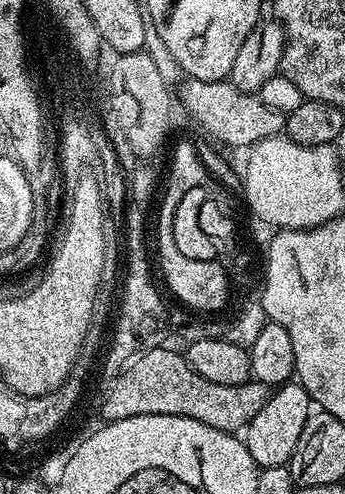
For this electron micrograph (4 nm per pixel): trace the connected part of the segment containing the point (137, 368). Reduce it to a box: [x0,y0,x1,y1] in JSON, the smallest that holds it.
[102,350,271,432]

